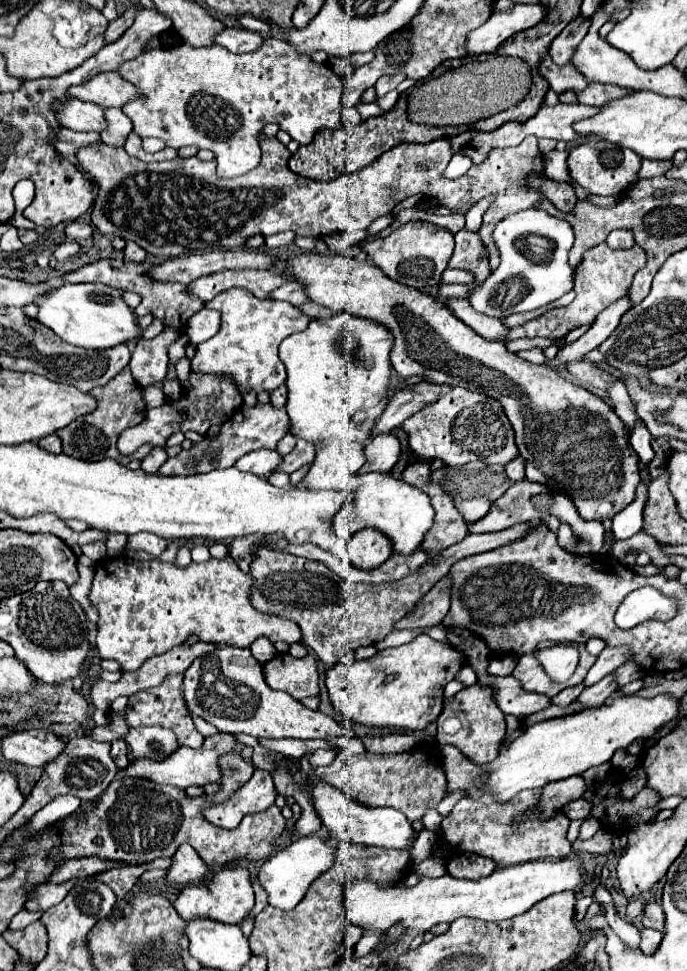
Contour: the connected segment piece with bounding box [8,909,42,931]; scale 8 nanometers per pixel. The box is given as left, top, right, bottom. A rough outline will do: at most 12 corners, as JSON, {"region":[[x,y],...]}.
{"region":[[24,909],[10,921],[12,931],[28,927],[38,921],[42,913],[30,913]]}

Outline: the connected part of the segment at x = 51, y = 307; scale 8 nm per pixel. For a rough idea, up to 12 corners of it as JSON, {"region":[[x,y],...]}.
{"region":[[64,285],[38,321],[66,343],[112,349],[142,337],[122,291]]}

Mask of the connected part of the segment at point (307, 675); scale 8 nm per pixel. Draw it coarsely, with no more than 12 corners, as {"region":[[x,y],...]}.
{"region":[[276,655],[266,683],[294,699],[318,695],[314,657]]}

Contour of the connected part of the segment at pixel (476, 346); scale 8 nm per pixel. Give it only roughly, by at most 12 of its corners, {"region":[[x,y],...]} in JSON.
{"region":[[348,255],[286,271],[394,335],[404,379],[502,403],[526,479],[586,521],[636,499],[630,429],[594,393]]}

